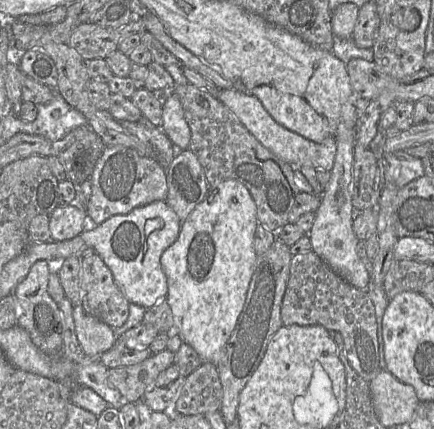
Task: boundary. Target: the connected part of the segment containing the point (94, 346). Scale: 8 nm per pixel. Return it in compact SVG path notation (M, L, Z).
M81 304L74 306L73 318L77 339L88 358L99 359L114 346L114 329L85 312Z

